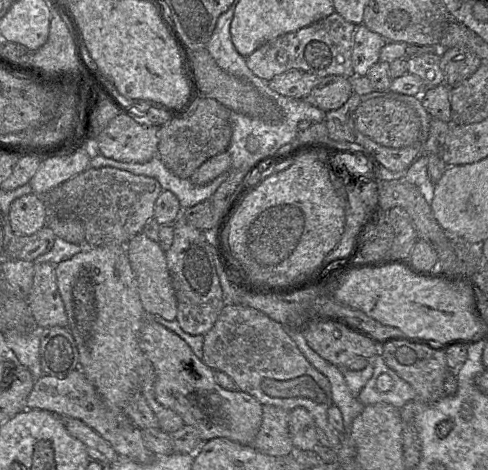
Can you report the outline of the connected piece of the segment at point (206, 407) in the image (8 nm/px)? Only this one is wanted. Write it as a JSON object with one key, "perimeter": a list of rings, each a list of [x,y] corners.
{"perimeter":[[[149,316],[144,320],[138,342],[155,371],[154,394],[164,407],[176,412],[186,426],[193,427],[204,442],[226,438],[242,445],[252,445],[262,422],[262,405],[242,391],[228,391],[219,386],[213,373],[176,334]]]}

